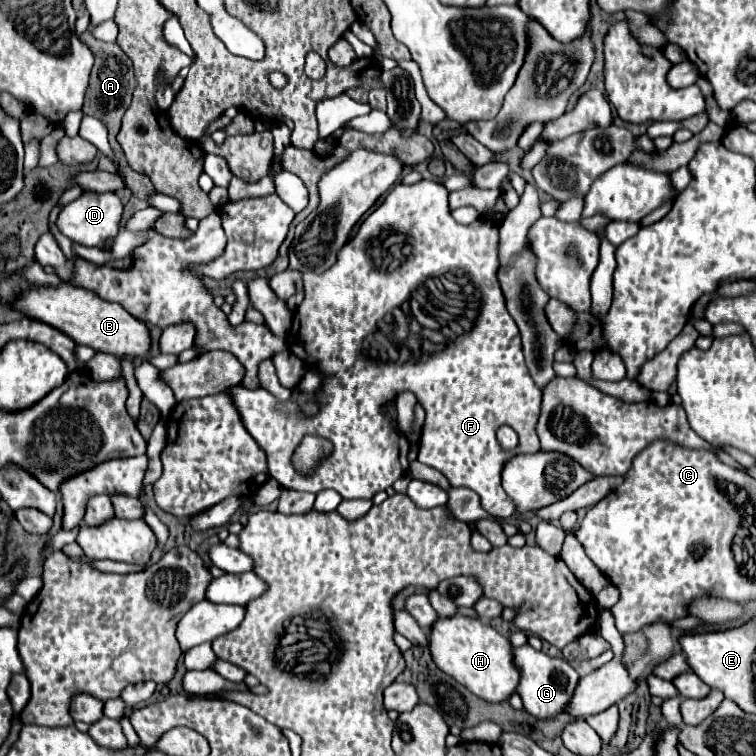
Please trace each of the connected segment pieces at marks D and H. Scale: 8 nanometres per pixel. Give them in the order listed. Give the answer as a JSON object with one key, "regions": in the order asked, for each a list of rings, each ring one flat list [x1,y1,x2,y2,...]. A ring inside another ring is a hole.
{"regions":[[[84,192,78,200,70,202,60,210,60,216,56,220,60,232,68,236,74,244,82,246,96,246,102,250,110,250,118,230,120,230,120,218,122,218,122,202,114,192,108,194,96,194,96,192]],[[438,618,428,634,428,648,434,664,478,698,488,702,502,702,508,700,518,686,520,674,512,662,512,646,508,638,500,636,492,626,482,624,478,618]]]}

